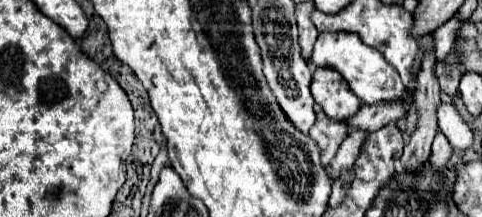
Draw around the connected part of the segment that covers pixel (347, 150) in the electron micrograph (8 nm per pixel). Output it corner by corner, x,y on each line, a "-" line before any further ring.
354,130
352,134
348,134
348,138
342,142
338,154
336,154
336,160
326,168
330,178
338,178
338,174
346,168
350,168
354,164
354,160
358,158
358,152
360,152
360,146
364,144
364,138
368,134
364,134
362,130

